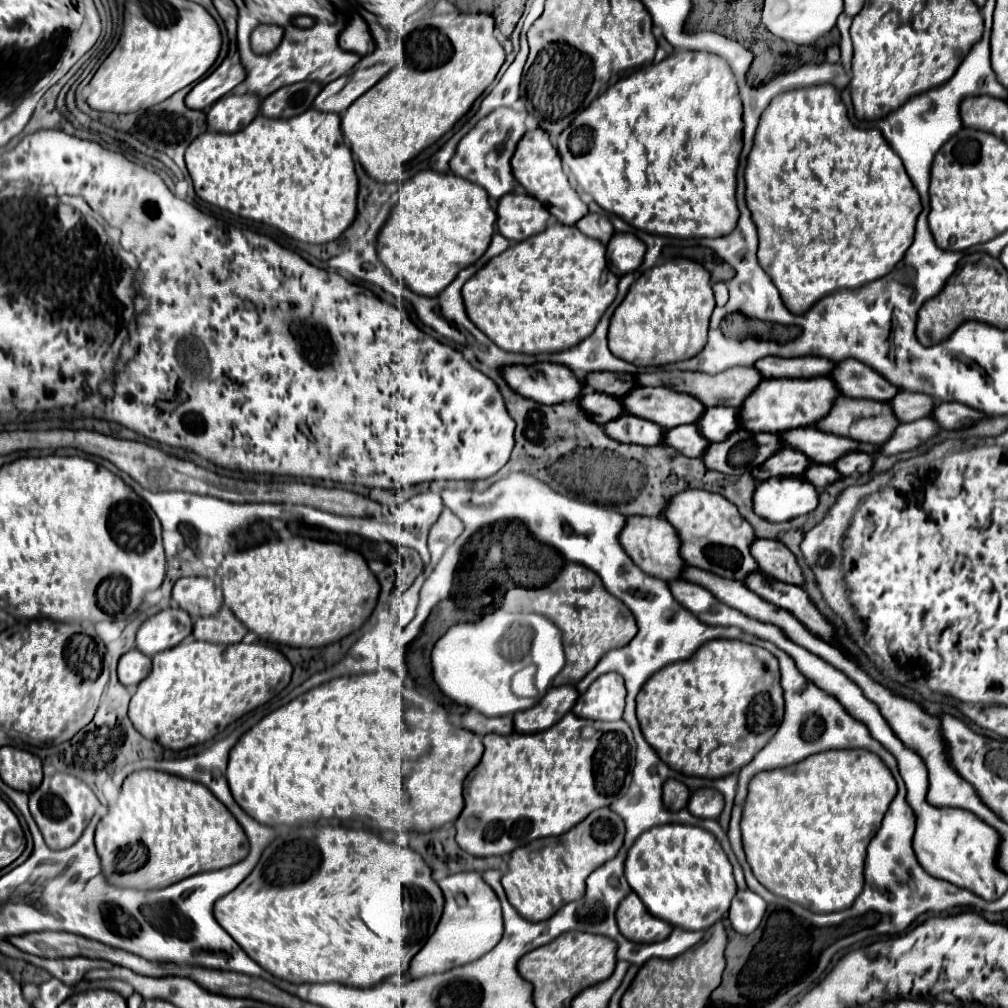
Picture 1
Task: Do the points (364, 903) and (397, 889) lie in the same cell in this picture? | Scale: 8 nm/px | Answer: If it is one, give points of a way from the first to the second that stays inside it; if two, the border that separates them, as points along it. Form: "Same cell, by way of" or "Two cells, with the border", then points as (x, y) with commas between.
Same cell, by way of (372, 906)

